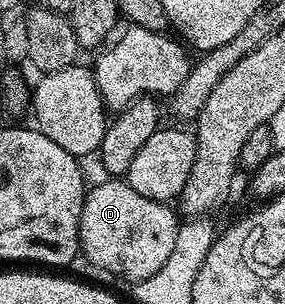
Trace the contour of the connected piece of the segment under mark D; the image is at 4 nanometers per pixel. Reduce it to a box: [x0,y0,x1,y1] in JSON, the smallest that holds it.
[79,181,179,284]

